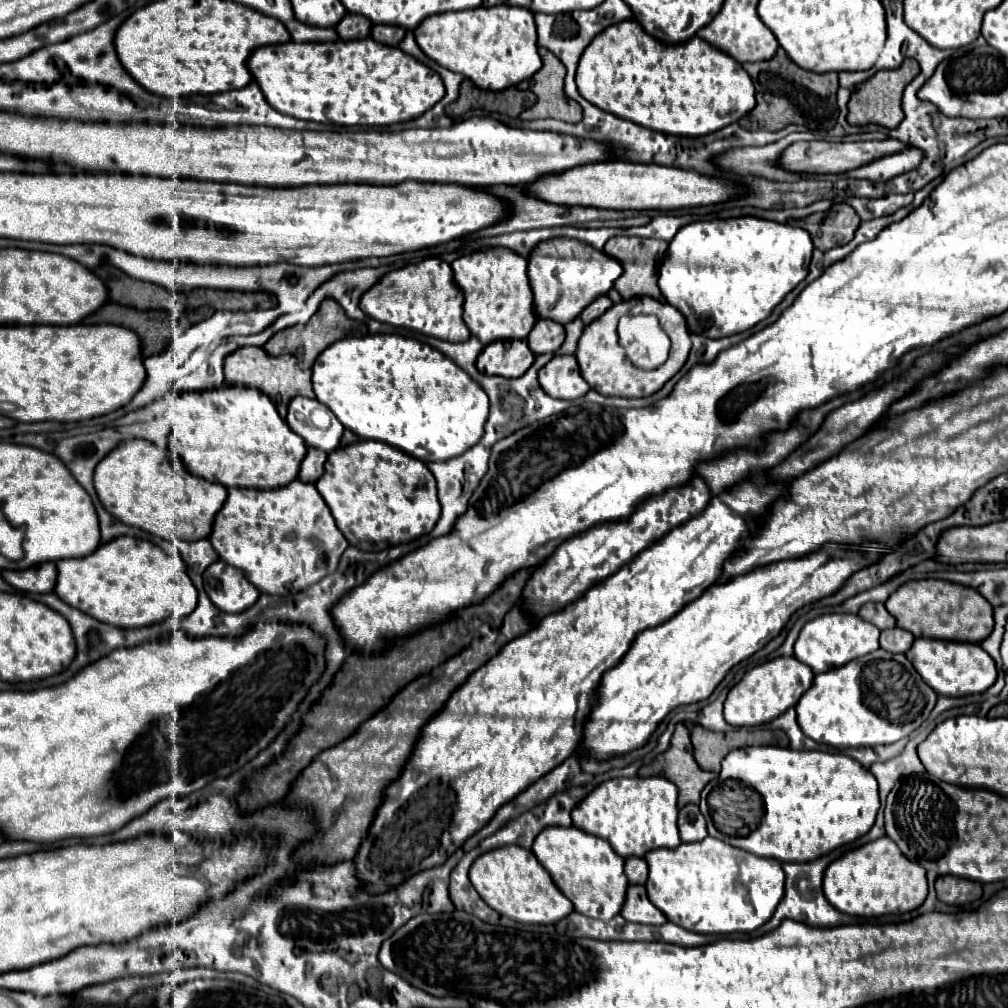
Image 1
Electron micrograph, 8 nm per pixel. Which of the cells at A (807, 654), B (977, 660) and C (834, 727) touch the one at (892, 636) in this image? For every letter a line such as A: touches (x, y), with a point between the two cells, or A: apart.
A: touches (878, 638)
B: touches (910, 646)
C: touches (891, 652)

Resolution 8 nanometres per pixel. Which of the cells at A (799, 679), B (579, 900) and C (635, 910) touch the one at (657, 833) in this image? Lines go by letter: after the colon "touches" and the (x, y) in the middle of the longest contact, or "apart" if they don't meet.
A: apart
B: touches (601, 838)
C: apart

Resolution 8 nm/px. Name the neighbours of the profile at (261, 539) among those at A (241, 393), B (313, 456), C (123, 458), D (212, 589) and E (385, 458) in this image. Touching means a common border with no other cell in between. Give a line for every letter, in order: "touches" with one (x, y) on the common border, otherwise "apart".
A: touches (262, 488)
B: touches (306, 481)
C: touches (217, 513)
D: touches (243, 572)
E: touches (331, 514)

